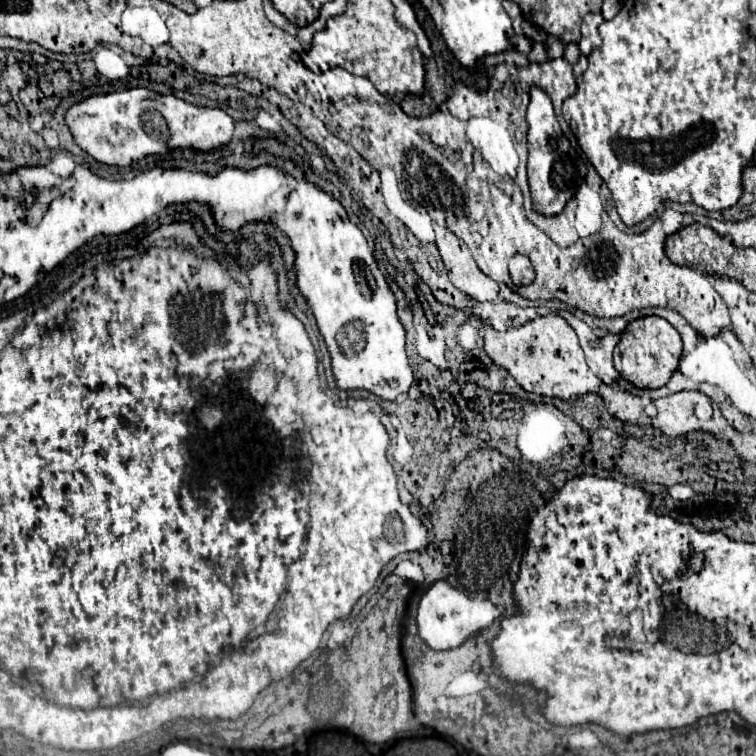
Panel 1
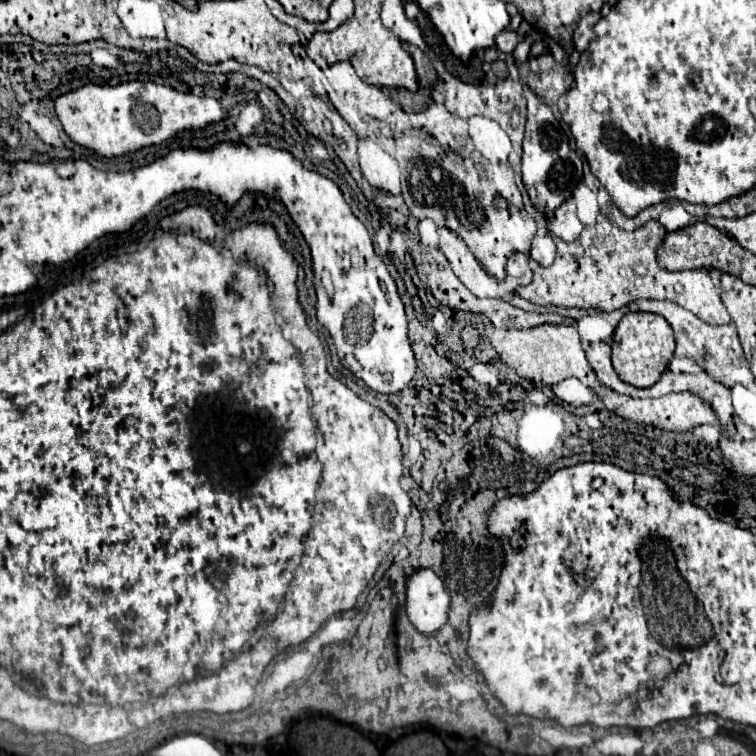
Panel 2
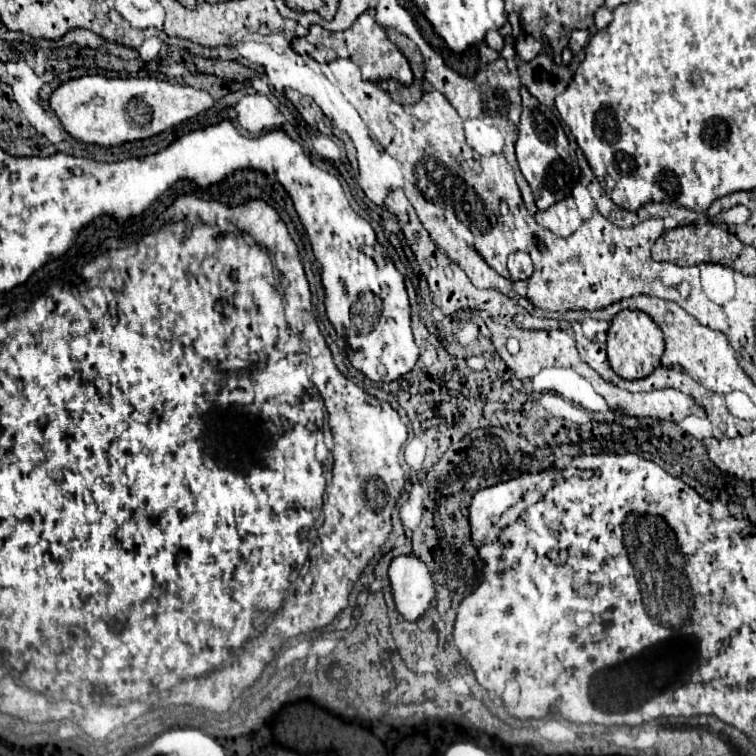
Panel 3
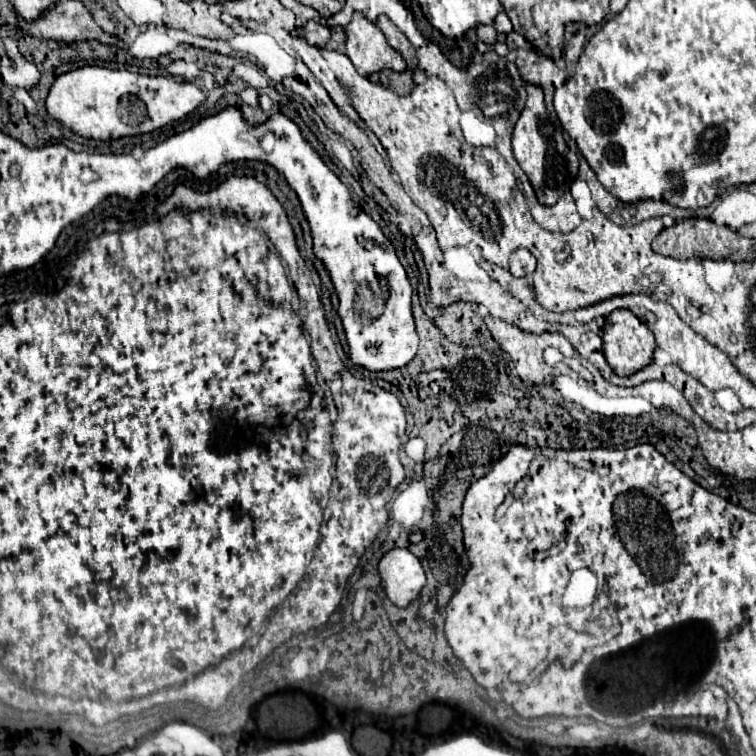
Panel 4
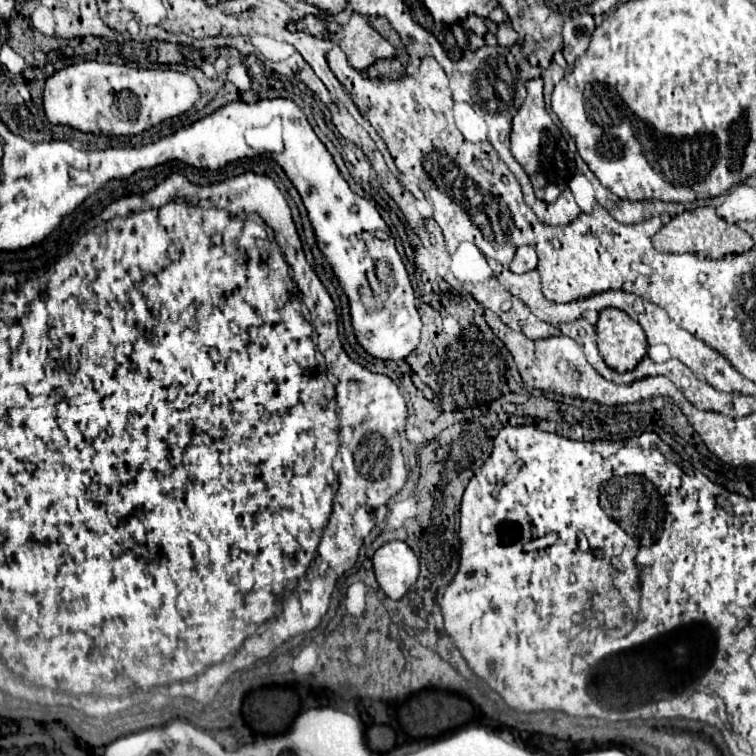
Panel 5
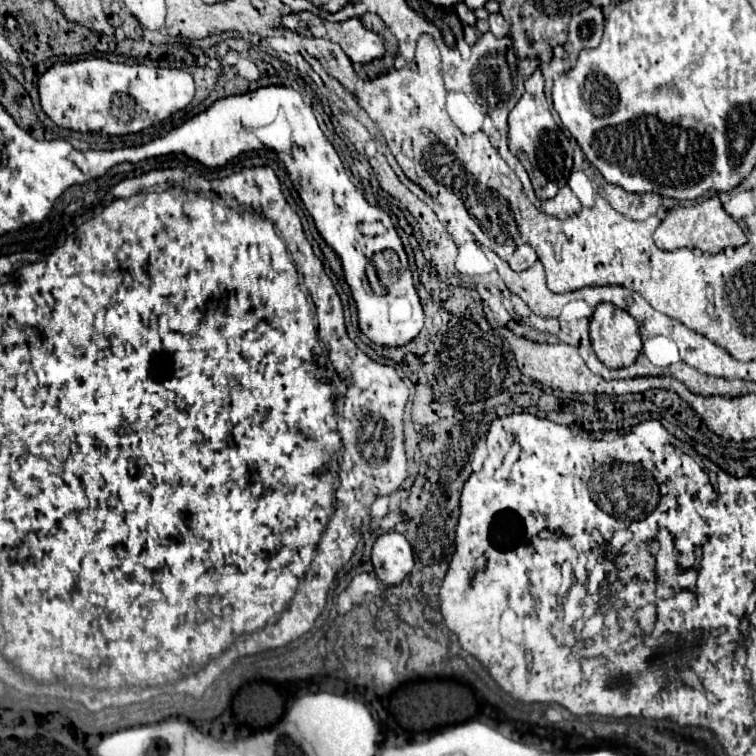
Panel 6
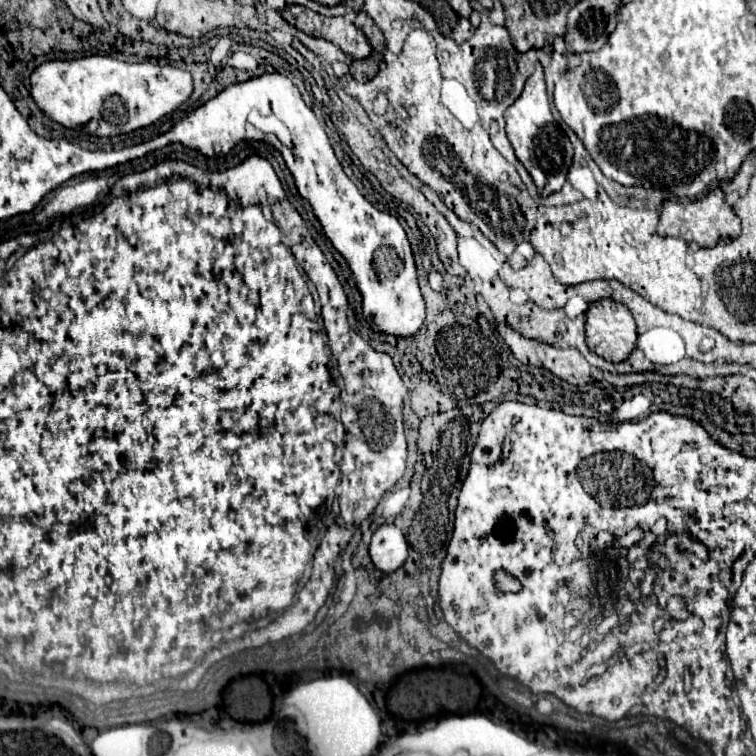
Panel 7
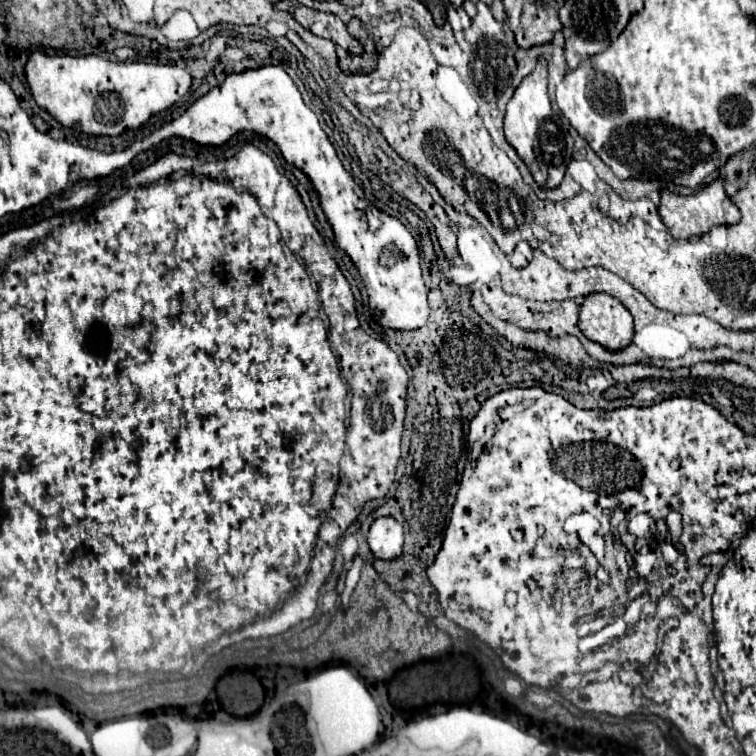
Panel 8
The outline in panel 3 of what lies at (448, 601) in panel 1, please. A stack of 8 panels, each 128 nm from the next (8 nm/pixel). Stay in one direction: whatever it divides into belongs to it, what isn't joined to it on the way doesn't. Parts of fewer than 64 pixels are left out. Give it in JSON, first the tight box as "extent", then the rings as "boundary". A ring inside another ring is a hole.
{"extent":[388,556,436,622],"boundary":[[[398,556],[392,560],[388,574],[396,608],[408,622],[416,622],[434,606],[436,584],[422,560]]]}

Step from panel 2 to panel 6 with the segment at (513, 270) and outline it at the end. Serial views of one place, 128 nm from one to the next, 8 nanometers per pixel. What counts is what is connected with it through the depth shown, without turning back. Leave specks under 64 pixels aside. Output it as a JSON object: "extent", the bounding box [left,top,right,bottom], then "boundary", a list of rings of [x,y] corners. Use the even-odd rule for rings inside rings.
{"extent":[508,244,538,272],"boundary":[[[522,244],[522,246],[516,248],[516,252],[514,252],[514,256],[508,260],[508,264],[510,264],[510,268],[512,268],[514,272],[522,272],[522,270],[528,270],[536,260],[538,260],[538,258],[536,258],[534,248],[528,246],[528,244]]]}

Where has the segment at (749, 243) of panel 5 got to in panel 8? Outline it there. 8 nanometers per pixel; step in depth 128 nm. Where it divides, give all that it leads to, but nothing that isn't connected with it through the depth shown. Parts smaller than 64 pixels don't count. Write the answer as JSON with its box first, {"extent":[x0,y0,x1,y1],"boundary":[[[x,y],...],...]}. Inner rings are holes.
{"extent":[658,178,740,240],"boundary":[[[718,178],[712,184],[708,184],[702,192],[692,194],[692,196],[678,196],[668,190],[662,190],[662,202],[658,206],[660,218],[670,230],[670,234],[678,240],[688,240],[692,236],[704,236],[708,234],[714,226],[722,224],[738,224],[740,222],[740,210],[734,206],[734,202],[726,196],[724,192],[724,182]]]}

